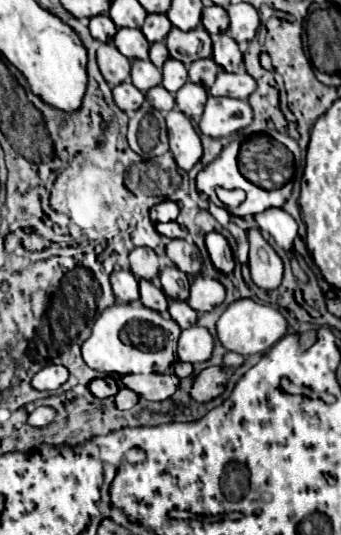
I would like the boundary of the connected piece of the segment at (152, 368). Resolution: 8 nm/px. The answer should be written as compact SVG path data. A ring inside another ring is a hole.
M140 301L132 303L118 303L100 313L96 319L90 337L82 345L82 357L88 367L100 373L116 373L116 375L130 375L130 373L172 373L172 365L176 363L176 341L180 337L180 327L172 319L164 319L154 309L146 309Z

